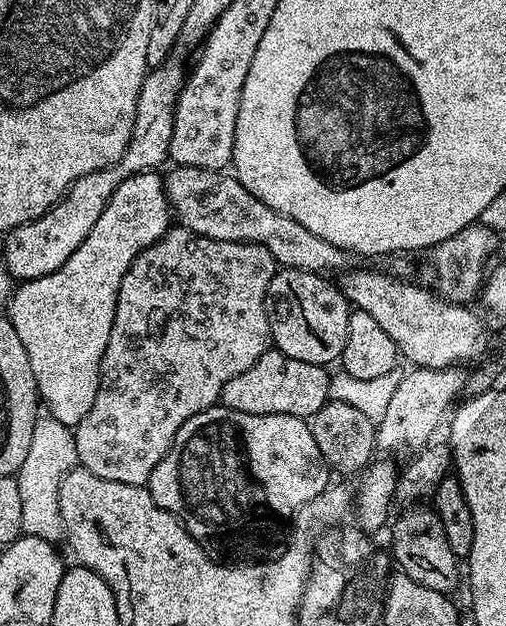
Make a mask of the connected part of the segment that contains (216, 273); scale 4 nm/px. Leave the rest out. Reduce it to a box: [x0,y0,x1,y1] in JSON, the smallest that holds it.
[73,225,276,487]

